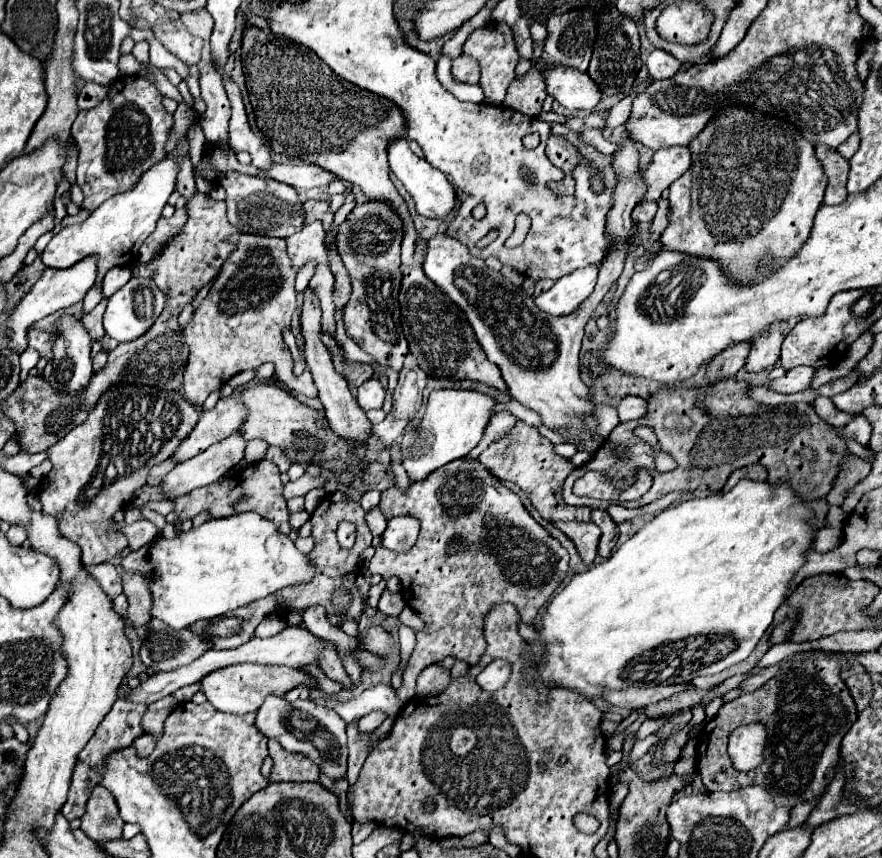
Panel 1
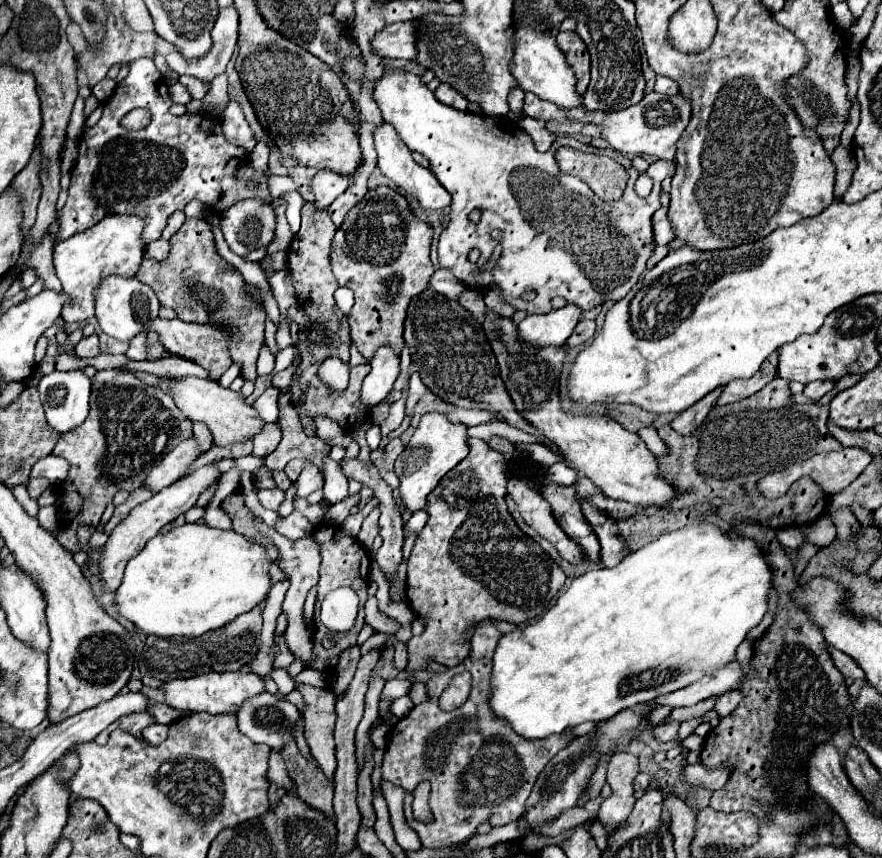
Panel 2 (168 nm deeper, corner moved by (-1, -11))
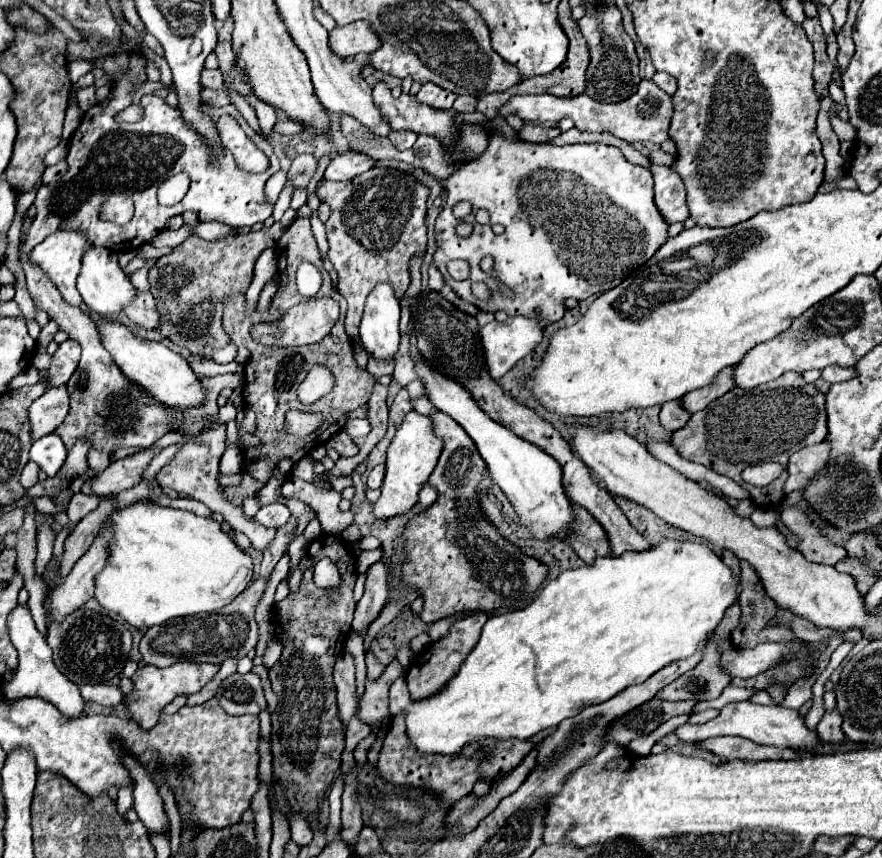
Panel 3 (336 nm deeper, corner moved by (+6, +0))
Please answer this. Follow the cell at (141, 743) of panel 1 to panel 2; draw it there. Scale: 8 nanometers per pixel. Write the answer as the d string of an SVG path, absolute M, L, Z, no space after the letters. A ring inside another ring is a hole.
M152 725L152 727L146 727L144 731L142 731L142 737L144 737L144 741L146 743L150 743L150 745L160 745L164 739L166 739L166 733L168 733L168 725Z

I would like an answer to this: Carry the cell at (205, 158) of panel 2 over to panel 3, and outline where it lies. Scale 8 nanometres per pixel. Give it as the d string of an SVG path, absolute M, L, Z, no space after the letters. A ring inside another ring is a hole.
M131 54L131 66L129 70L115 78L113 90L107 96L107 100L95 104L89 108L79 128L73 132L69 140L69 170L61 176L59 182L41 186L33 206L37 208L37 214L29 226L29 232L25 240L21 242L21 254L27 256L31 248L39 242L43 242L49 234L57 230L75 230L87 236L89 242L95 246L109 248L111 252L125 252L135 250L155 238L161 230L165 230L165 224L171 216L183 214L187 210L195 212L203 222L223 222L233 228L247 228L255 226L259 222L265 222L271 212L273 204L265 198L265 182L279 172L279 160L273 154L271 144L255 134L245 118L239 114L235 106L225 108L211 108L203 106L203 110L217 120L221 114L233 116L239 126L243 128L247 136L255 142L259 150L263 150L269 158L269 168L261 174L251 174L241 168L237 168L235 158L229 150L221 152L219 162L211 162L211 154L205 146L205 138L201 138L197 132L193 132L181 118L179 108L173 108L165 104L163 98L147 94L141 98L141 108L145 110L145 116L135 124L117 124L115 116L131 106L131 90L145 82L145 58L139 54ZM187 172L191 178L189 192L185 198L175 206L161 206L157 202L157 188L173 174ZM123 192L135 202L135 216L131 222L119 226L113 222L99 220L99 206L101 202L113 194Z

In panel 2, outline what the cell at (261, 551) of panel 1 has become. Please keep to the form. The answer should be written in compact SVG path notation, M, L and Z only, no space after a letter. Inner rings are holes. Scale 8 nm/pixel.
M186 523L182 527L174 527L166 533L158 533L152 537L146 547L128 561L122 585L116 589L116 603L120 615L138 625L146 635L158 637L200 637L208 631L220 629L226 623L234 621L238 615L260 605L272 587L270 581L270 561L266 547L256 543L254 539L240 535L232 529L214 529L208 525Z

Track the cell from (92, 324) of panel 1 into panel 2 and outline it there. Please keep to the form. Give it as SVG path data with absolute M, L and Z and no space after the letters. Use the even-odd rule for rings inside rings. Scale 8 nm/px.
M90 335L90 337L84 337L78 345L76 345L76 353L80 359L86 359L86 357L96 357L100 353L100 339L98 335Z

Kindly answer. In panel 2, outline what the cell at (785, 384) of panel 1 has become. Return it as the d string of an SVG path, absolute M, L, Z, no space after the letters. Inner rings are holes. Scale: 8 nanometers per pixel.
M812 381L804 387L804 395L810 399L810 401L818 401L822 395L826 395L830 389L834 387L834 381Z

